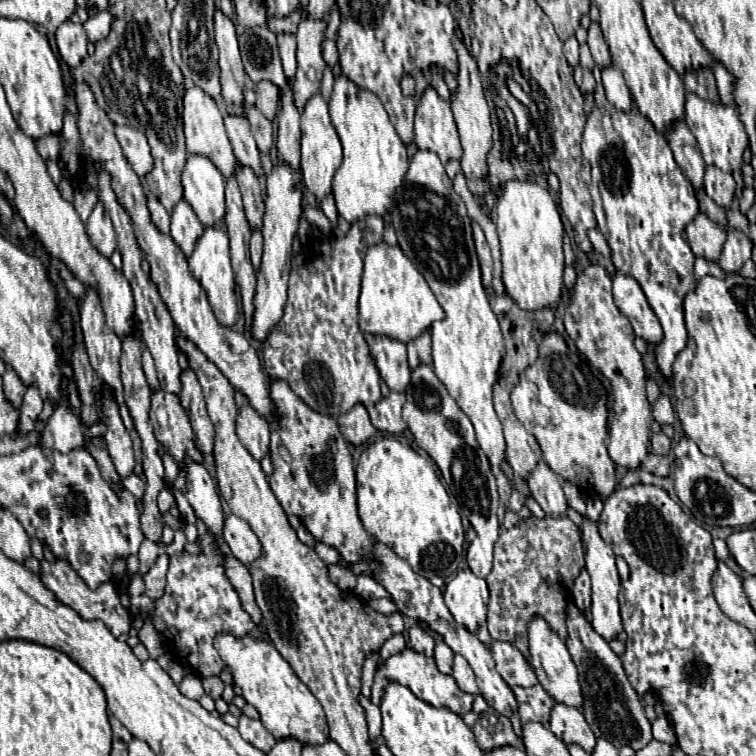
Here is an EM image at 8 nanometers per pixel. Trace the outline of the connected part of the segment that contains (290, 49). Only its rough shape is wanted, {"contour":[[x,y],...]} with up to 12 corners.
{"contour":[[278,33],[278,49],[286,77],[296,73],[296,37]]}

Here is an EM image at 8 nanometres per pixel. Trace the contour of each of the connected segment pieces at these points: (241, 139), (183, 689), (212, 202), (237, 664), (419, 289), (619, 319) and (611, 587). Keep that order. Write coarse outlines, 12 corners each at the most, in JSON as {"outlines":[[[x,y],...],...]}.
{"outlines":[[[224,115],[240,167],[264,173],[260,151],[244,115]],[[182,679],[180,693],[188,699],[200,699],[204,695],[200,679]],[[188,157],[184,199],[204,227],[224,219],[226,179],[208,157]],[[218,633],[234,685],[276,737],[320,745],[328,725],[292,667],[254,635]],[[398,245],[368,247],[360,329],[406,343],[442,317]],[[600,263],[582,269],[568,337],[610,383],[608,455],[636,469],[652,405],[634,331]],[[584,515],[582,545],[592,577],[592,627],[606,641],[624,631],[614,551],[600,521]]]}

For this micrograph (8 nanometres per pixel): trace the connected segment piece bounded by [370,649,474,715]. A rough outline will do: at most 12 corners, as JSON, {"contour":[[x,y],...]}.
{"contour":[[404,649],[374,675],[372,703],[382,685],[398,681],[434,707],[458,715],[474,695],[458,689],[432,657]]}

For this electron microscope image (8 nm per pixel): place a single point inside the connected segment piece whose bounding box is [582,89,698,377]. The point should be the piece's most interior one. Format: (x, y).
(647, 202)

